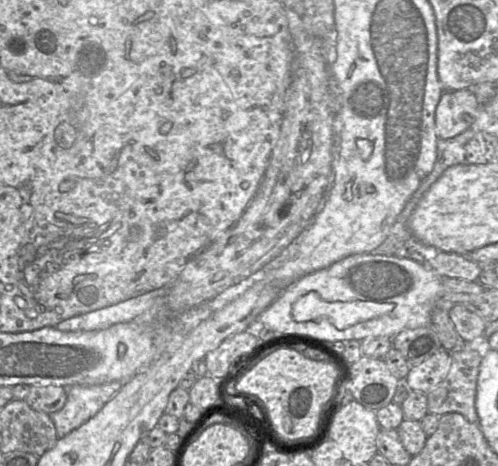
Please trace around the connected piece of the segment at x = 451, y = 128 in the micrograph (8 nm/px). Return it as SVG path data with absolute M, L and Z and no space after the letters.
M469 89L446 90L435 113L435 127L439 139L454 138L471 129L482 107Z

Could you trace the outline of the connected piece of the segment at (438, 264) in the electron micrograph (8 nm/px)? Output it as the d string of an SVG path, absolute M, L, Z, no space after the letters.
M441 252L424 264L441 278L476 281L482 272L477 262L457 253Z

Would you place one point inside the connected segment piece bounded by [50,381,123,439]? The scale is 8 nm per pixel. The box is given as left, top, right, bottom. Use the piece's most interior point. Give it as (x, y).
(83, 402)

